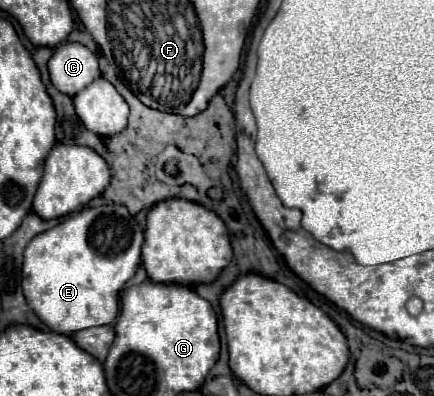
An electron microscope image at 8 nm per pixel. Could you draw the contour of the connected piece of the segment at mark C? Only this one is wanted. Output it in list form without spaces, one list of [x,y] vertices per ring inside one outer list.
[[[70,41],[54,47],[48,69],[52,85],[70,97],[100,77],[96,55],[88,47]]]

